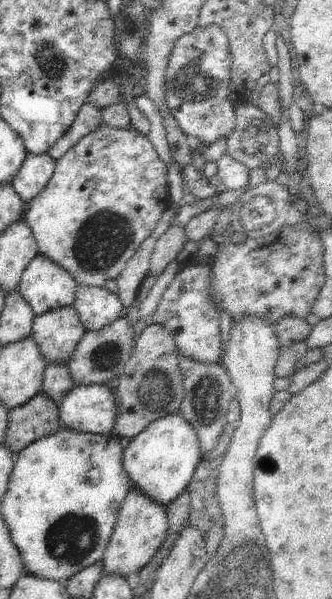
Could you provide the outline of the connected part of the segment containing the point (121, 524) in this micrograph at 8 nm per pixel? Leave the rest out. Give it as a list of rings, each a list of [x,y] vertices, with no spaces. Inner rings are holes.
[[[135,488],[131,489],[118,512],[111,538],[101,557],[102,576],[116,574],[133,582],[137,573],[150,563],[158,549],[162,547],[167,536],[167,521],[165,507],[151,502],[147,495],[140,494]]]

